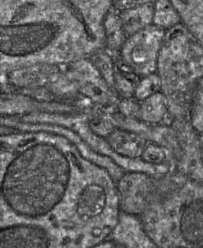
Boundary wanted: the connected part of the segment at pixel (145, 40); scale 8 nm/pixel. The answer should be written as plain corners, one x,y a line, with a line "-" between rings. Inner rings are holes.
152,23
126,37
117,59
140,78
156,73
158,53
165,31

